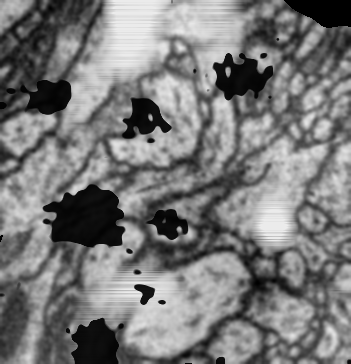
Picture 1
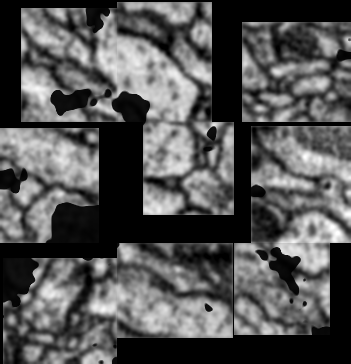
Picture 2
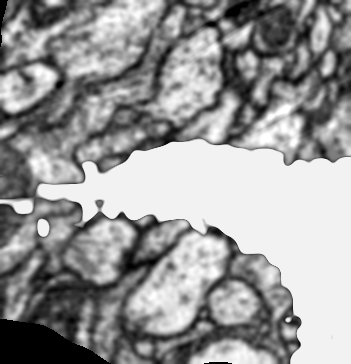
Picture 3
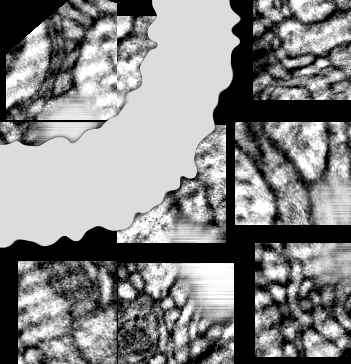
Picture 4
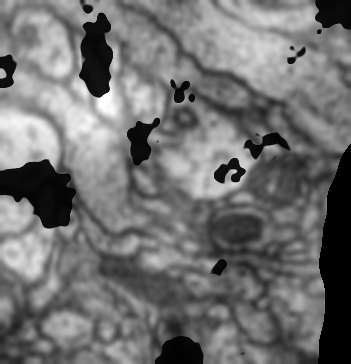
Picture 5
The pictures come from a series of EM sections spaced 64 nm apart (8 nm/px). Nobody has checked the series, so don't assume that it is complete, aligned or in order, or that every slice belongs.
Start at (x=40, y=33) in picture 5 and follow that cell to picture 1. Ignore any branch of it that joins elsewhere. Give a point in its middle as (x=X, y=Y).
(x=105, y=260)

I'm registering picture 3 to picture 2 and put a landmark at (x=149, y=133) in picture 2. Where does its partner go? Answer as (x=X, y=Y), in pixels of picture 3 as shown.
(x=177, y=75)

